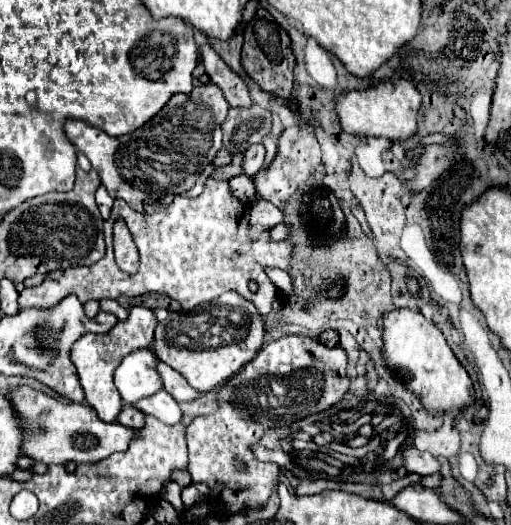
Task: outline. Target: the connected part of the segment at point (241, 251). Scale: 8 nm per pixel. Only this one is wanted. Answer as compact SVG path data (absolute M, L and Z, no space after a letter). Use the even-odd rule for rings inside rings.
M208 177L204 183L204 191L188 199L184 195L174 195L174 201L158 213L138 215L128 207L126 201L116 199L110 219L104 223L106 235L106 257L94 263L92 267L76 267L66 269L62 279L44 279L42 285L24 289L20 293L20 307L52 307L60 303L66 295L76 295L82 303L90 299L118 299L118 297L138 297L144 293L164 293L176 299L184 311L194 309L204 301L212 301L220 297L224 291L238 291L246 299L250 299L264 315L272 311L272 303L278 299L278 287L266 275L266 267L290 269L294 243L290 237L282 241L272 241L270 231L266 229L260 239L242 239L240 229L248 219L250 229L250 209L240 203L230 189L228 179ZM122 217L134 237L134 243L140 251L140 271L136 275L126 275L118 271L114 263L114 247L112 247L112 223ZM248 281L256 281L258 289L252 291Z

